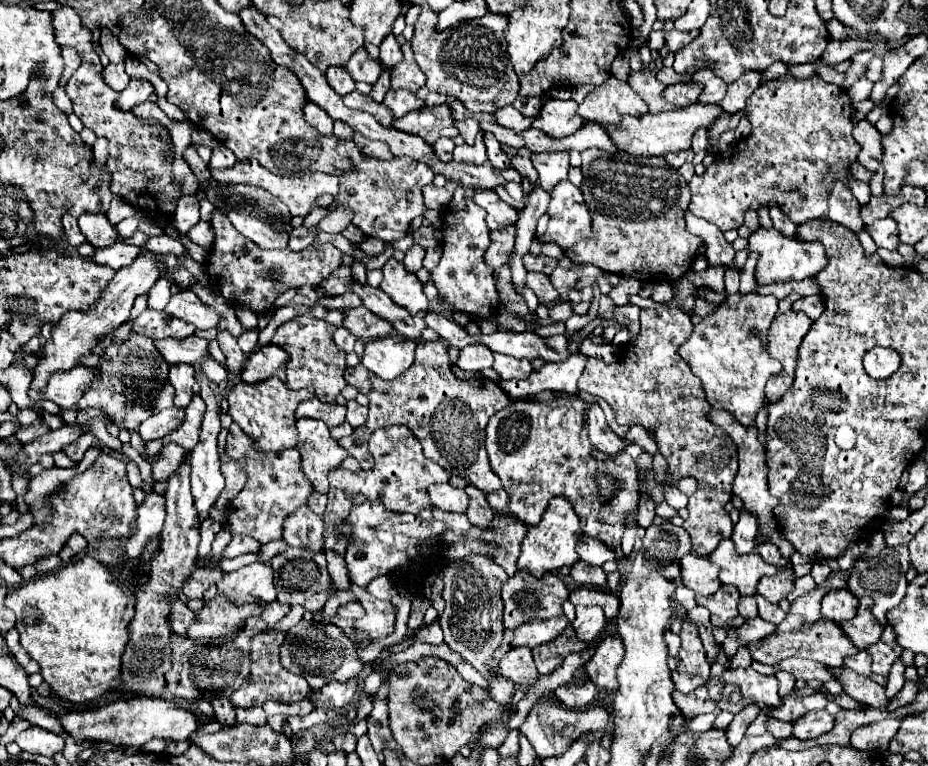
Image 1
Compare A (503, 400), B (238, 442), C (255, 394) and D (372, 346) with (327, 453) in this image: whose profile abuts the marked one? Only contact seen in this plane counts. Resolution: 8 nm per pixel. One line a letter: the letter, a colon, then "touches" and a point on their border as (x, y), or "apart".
A: touches (343, 447)
B: touches (303, 471)
C: touches (297, 433)
D: apart

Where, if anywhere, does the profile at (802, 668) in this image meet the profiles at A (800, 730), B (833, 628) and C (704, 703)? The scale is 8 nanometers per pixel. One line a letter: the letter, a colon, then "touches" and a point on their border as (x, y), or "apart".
A: apart
B: touches (803, 658)
C: apart

